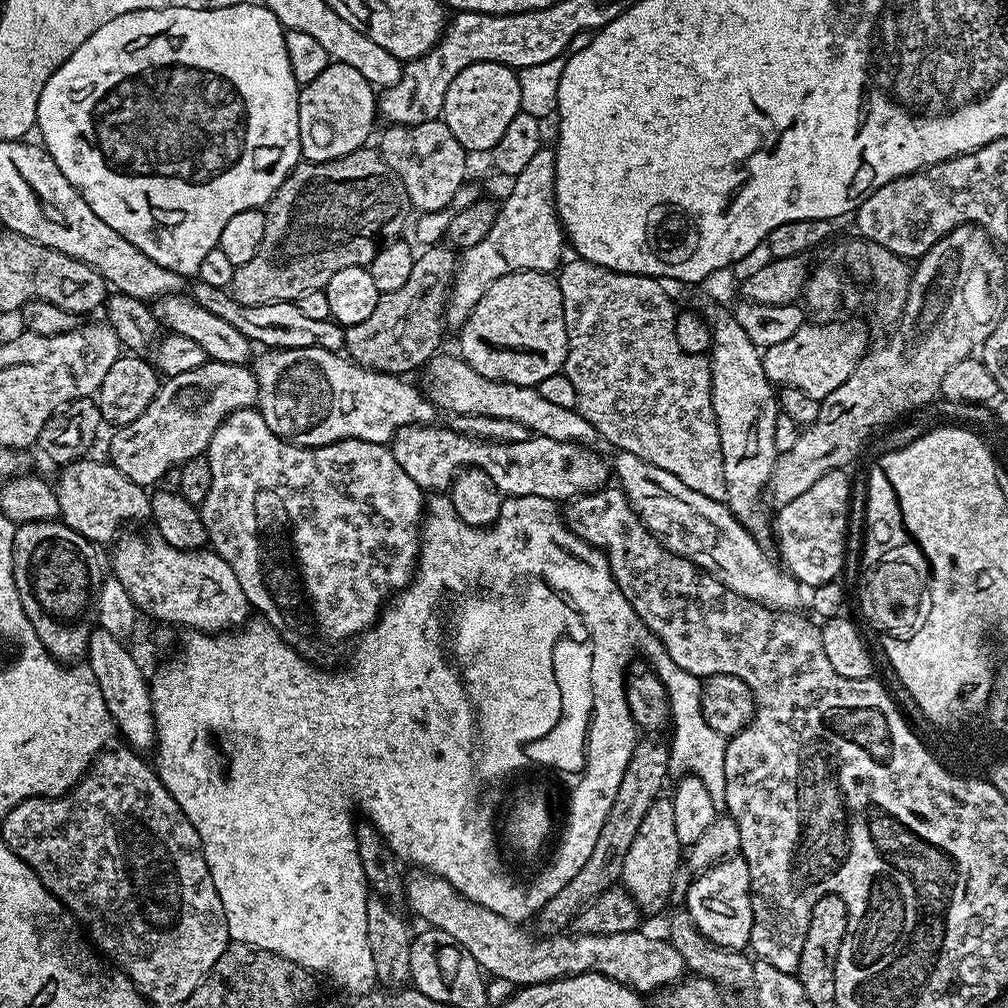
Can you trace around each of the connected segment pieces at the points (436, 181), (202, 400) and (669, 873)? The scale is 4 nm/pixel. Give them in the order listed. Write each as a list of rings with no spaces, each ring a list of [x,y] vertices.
[[[443,119],[421,124],[393,124],[380,136],[380,157],[398,174],[406,186],[408,203],[417,213],[440,211],[455,201],[458,190],[466,183],[469,153],[450,134]]]
[[[205,359],[198,370],[167,377],[156,396],[134,422],[117,427],[108,444],[110,462],[130,482],[145,486],[159,485],[167,471],[184,464],[190,458],[207,453],[214,430],[230,414],[251,408],[259,401],[260,391],[255,371],[248,364],[231,364]]]
[[[658,798],[650,810],[646,810],[646,818],[642,818],[642,826],[638,826],[638,834],[634,834],[630,850],[626,850],[620,875],[622,887],[632,895],[641,913],[660,912],[669,907],[674,872],[681,864],[682,845],[678,842],[678,833],[674,831],[674,806],[671,799]]]

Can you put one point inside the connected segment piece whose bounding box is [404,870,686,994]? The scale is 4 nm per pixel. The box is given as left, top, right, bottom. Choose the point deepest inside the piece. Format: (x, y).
(644, 963)

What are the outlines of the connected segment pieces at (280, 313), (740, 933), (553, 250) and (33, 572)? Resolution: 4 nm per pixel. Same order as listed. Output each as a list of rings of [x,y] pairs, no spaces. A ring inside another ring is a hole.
[[[195,281],[192,297],[197,304],[210,314],[223,318],[230,326],[237,327],[253,344],[262,348],[276,351],[278,349],[318,348],[331,352],[340,352],[345,344],[345,327],[331,318],[318,319],[307,317],[298,308],[295,301],[283,300],[276,303],[264,303],[258,306],[246,306],[237,302],[225,289],[212,287]]]
[[[735,854],[701,871],[689,886],[686,910],[710,942],[723,948],[747,949],[752,929],[752,879],[744,857]]]
[[[541,146],[538,154],[534,154],[533,160],[511,181],[512,189],[508,192],[504,204],[499,205],[496,221],[490,228],[490,234],[478,242],[478,246],[470,246],[463,249],[458,260],[456,276],[452,279],[452,290],[448,293],[448,305],[444,307],[444,322],[449,329],[459,330],[470,318],[474,306],[490,290],[498,278],[502,278],[511,272],[550,272],[555,273],[561,267],[565,259],[566,237],[564,228],[560,224],[560,217],[556,214],[556,154],[551,147]]]
[[[59,519],[26,522],[19,525],[12,534],[12,582],[18,590],[20,610],[26,614],[28,627],[34,630],[45,652],[61,662],[79,661],[88,651],[88,636],[93,629],[90,617],[96,603],[96,589],[102,579],[95,551],[97,549],[91,540],[70,530],[70,526]]]

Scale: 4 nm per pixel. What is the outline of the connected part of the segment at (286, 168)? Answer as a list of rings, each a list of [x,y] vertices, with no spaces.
[[[241,2],[238,6],[226,6],[226,10],[198,10],[191,6],[185,6],[185,8],[161,6],[158,10],[134,10],[130,14],[122,14],[118,18],[114,18],[114,22],[106,22],[106,26],[94,30],[94,34],[90,34],[90,38],[86,38],[86,42],[82,42],[82,46],[78,46],[78,50],[74,50],[74,54],[70,54],[70,58],[66,62],[62,62],[62,66],[58,66],[58,70],[54,70],[54,74],[50,74],[46,86],[42,86],[42,94],[38,98],[38,110],[36,111],[36,128],[38,133],[40,132],[41,138],[39,137],[39,139],[42,141],[42,146],[52,155],[58,170],[62,170],[62,174],[66,174],[66,178],[80,193],[80,197],[88,203],[90,210],[94,210],[94,214],[98,214],[98,218],[102,218],[102,222],[106,222],[106,226],[110,226],[110,230],[118,230],[118,234],[122,234],[122,238],[126,238],[126,242],[138,246],[138,250],[142,250],[142,254],[146,254],[146,258],[154,258],[154,262],[158,262],[158,266],[162,266],[166,270],[174,270],[174,274],[185,278],[195,277],[202,266],[202,258],[206,258],[206,254],[210,254],[210,250],[218,247],[226,222],[230,222],[230,218],[234,218],[234,214],[242,214],[242,210],[263,209],[278,190],[278,186],[282,186],[282,182],[291,174],[292,169],[301,163],[300,135],[298,134],[300,88],[290,70],[290,58],[286,58],[285,31],[284,25],[281,24],[277,16],[260,2],[256,2],[256,4]]]

